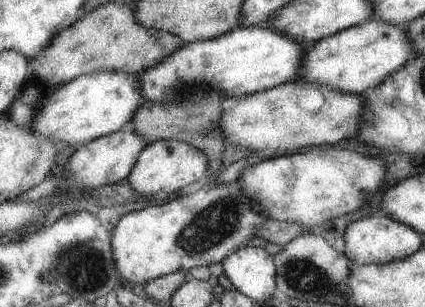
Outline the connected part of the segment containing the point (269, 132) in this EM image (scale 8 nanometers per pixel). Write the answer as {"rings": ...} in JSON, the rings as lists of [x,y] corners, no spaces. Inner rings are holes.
{"rings":[[[294,80],[241,97],[235,106],[221,113],[219,128],[225,146],[242,145],[252,152],[271,154],[308,145],[332,146],[342,139],[356,138],[360,108],[362,95]]]}

